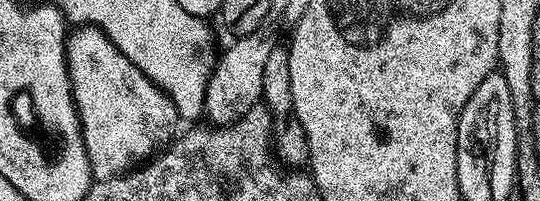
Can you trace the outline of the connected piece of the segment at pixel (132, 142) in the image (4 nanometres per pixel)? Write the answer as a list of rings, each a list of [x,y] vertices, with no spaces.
[[[79,26],[74,31],[65,40],[65,63],[71,98],[77,109],[81,143],[87,153],[87,165],[91,168],[92,177],[95,180],[112,180],[114,176],[124,175],[154,157],[172,139],[171,131],[175,124],[180,123],[179,112],[166,92],[162,92],[158,84],[152,82],[141,69],[133,66],[133,62],[129,62],[129,58],[117,50],[115,43],[101,29]]]

